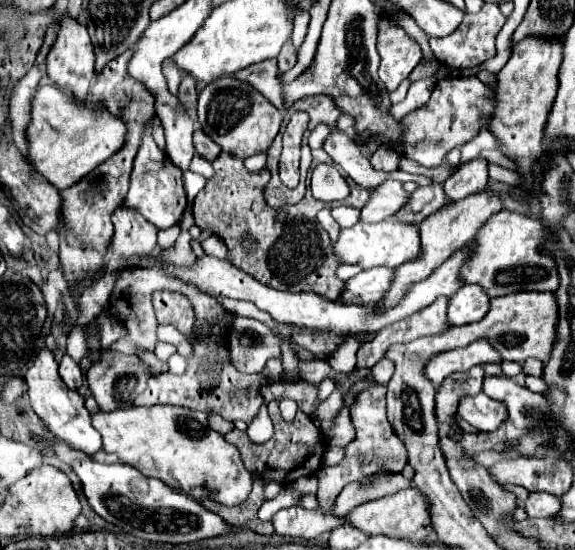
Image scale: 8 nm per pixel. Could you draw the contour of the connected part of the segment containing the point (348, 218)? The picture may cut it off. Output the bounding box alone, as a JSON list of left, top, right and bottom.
[333,207,359,227]

